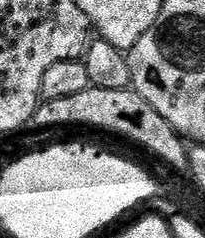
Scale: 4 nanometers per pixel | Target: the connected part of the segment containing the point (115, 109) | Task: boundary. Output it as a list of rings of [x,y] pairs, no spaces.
[[[94,87],[81,91],[81,95],[69,95],[69,99],[53,99],[43,101],[35,113],[34,124],[43,129],[51,129],[54,125],[88,125],[91,129],[104,129],[107,133],[116,133],[143,149],[148,149],[155,157],[164,161],[168,170],[173,167],[187,169],[189,145],[179,132],[170,125],[161,114],[134,88],[121,91],[105,91]]]

